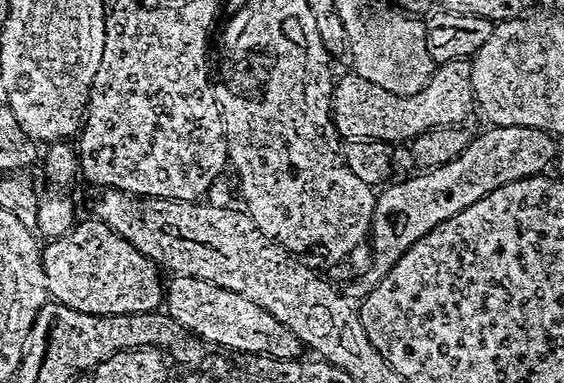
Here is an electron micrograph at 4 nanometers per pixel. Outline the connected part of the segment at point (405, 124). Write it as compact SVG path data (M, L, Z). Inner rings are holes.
M451 70L436 84L436 90L423 100L422 105L404 103L402 100L390 97L355 77L339 80L336 83L336 96L333 99L332 118L337 132L348 127L349 144L370 145L388 149L391 143L403 144L413 135L433 125L440 125L448 118L447 115L464 99L464 94L470 91L470 79L464 76L463 70Z

